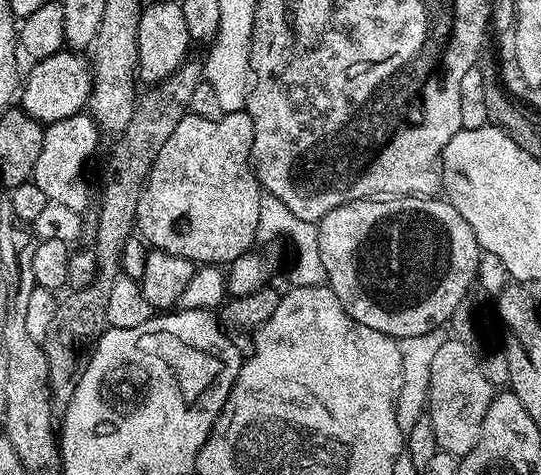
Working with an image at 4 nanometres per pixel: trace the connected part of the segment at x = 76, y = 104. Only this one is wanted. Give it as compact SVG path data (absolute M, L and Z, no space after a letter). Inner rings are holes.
M63 48L46 58L38 58L32 63L29 75L24 75L19 90L19 106L25 113L42 124L67 120L82 113L89 105L93 91L93 72L91 62L84 53L73 48Z

